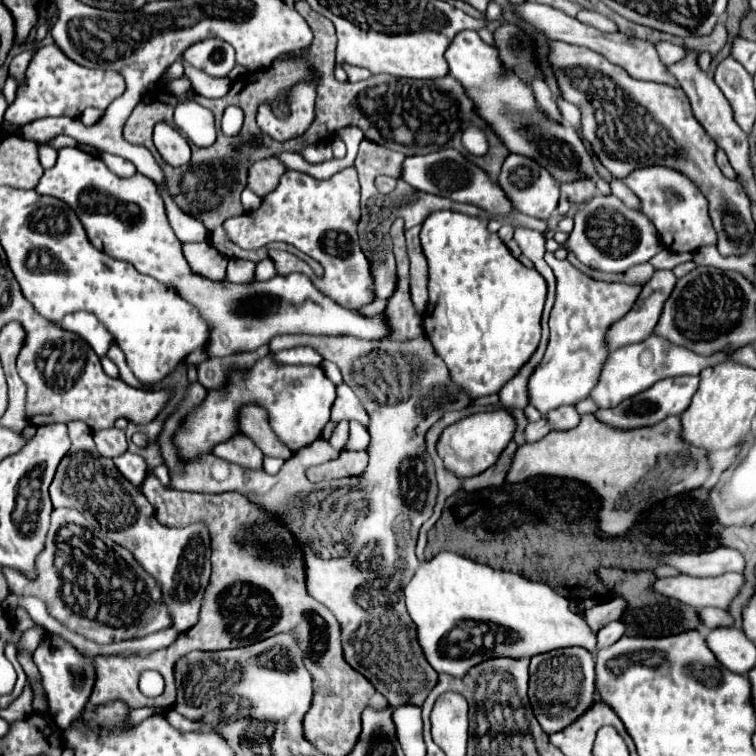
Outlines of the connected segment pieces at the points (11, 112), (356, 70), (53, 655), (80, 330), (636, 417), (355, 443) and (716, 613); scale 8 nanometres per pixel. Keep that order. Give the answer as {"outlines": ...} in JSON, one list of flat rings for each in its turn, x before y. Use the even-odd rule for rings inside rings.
{"outlines":[[[55,43,43,45,35,51,29,67,27,67,27,81,17,89,17,99,5,111,5,121,13,123,15,127,23,127,41,117,79,117,87,107,105,111,117,97,125,93,125,81,115,71,97,71,85,69,73,63]],[[341,65,345,71,347,71,347,75,349,75,349,81,353,83,353,81,363,81,363,79,369,79,371,77,371,73,367,71,367,69,363,69,363,67,355,67,355,65]],[[49,635,43,639,41,647,37,647,35,655,35,665,41,671,41,681,43,681,43,689,47,693,49,699,49,715,53,717,53,721,61,727,67,729,69,723,81,715,81,711,87,705,87,697,89,691,93,689,95,683,95,675,93,675,93,665,89,657,83,657,75,651,75,647,67,641,59,641,57,635]],[[83,311,65,315,61,321,61,327,81,335,99,357,103,357,109,343,113,343,113,335,109,335,109,331,105,331,105,327,95,319,95,315,89,315]],[[681,375,681,377,673,377,673,379,661,379,661,383,655,383,647,391,643,391,643,393,631,397,631,399,625,399,623,403,619,403,615,407,599,409,595,413,595,417,601,423,605,423,609,427,615,427,615,429,649,427,649,425,655,425,655,423,667,419,669,415,681,415,689,407,691,397,697,391,697,385,699,385,699,377,697,375]],[[349,421,349,439,345,449,355,451,355,449,365,449,367,447,367,430,357,421]],[[705,607,705,609,697,609,701,627,705,629,715,629,715,627,729,627,733,625,733,619,729,617,727,611,723,609,715,609,715,607]]]}

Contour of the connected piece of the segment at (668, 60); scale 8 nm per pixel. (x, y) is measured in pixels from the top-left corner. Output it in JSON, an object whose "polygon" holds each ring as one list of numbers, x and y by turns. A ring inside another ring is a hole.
{"polygon":[[657,43,655,49,657,49,661,61,667,67,673,65,673,63,677,63,677,61,683,61,687,57,687,51,683,47,679,47,679,45,673,45,673,43]]}

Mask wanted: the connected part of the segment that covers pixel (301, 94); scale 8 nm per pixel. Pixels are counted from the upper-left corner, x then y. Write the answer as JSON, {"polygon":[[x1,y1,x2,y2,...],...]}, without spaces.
{"polygon":[[309,83,297,85,289,97,289,113,275,115,269,105,261,105,257,125,275,141,301,137,315,119,315,87]]}

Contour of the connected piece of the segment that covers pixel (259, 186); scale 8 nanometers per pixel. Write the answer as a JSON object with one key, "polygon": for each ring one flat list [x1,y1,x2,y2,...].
{"polygon":[[275,157,255,161,247,171,247,189,263,197,269,191,273,191,273,187,277,185,277,179,283,173,285,173,285,167]]}

